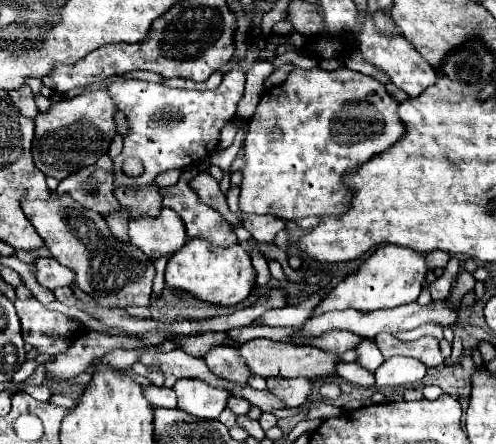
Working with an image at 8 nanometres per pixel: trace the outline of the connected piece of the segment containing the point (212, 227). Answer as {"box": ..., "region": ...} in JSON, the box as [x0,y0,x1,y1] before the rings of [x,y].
{"box":[161,169,237,247],"region":[[[185,169],[173,187],[165,187],[161,191],[163,195],[163,207],[169,207],[181,215],[185,221],[189,237],[207,239],[213,247],[231,247],[237,243],[237,235],[225,219],[213,211],[209,205],[201,203],[197,193],[189,187],[189,181],[193,179],[193,171]]]}

